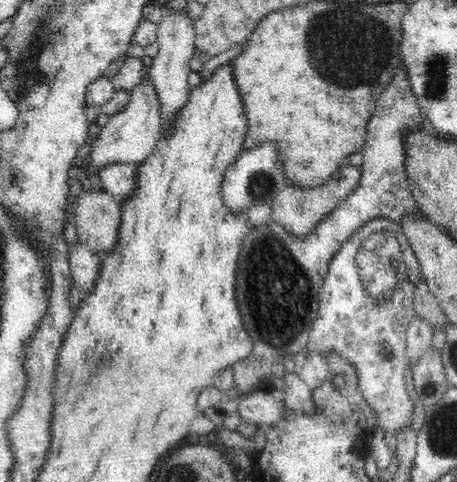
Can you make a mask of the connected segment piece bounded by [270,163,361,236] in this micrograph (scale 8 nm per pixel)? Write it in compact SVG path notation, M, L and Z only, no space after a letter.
M345 163L320 186L300 188L299 186L287 184L270 203L271 220L281 224L293 236L308 236L308 234L314 232L318 222L324 220L324 217L327 217L328 213L332 212L333 208L336 208L336 205L345 201L352 189L359 185L360 175L361 167Z

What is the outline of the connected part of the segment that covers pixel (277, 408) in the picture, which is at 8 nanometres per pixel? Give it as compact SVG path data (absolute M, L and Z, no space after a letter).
M257 387L255 390L239 396L236 399L237 412L242 421L254 423L256 426L275 425L280 418L284 418L286 406L272 395L271 392Z

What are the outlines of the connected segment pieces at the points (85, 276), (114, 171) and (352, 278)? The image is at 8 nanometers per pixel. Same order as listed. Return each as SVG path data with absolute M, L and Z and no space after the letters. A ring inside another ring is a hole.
M77 242L69 250L71 277L80 290L89 293L100 274L101 255L94 254L86 245Z
M135 163L106 164L98 170L102 190L109 192L117 201L124 202L130 194L134 194L137 167Z
M384 217L369 220L364 226L361 226L354 232L333 256L328 274L325 276L322 288L320 289L319 310L307 343L307 348L310 353L318 350L319 353L327 356L329 352L335 352L338 356L352 361L352 365L354 365L356 373L358 373L358 383L360 383L362 397L376 411L376 425L394 435L404 427L412 427L414 416L414 406L410 401L408 384L406 384L405 380L407 365L405 355L407 348L407 329L416 316L413 310L414 290L416 290L416 284L418 284L418 278L421 275L421 266L419 265L418 257L415 255L413 248L403 233L401 223ZM377 232L394 233L395 237L398 238L401 248L398 259L396 257L390 258L399 282L392 291L390 298L385 301L376 301L376 299L372 299L368 295L355 263L360 245L372 233Z

